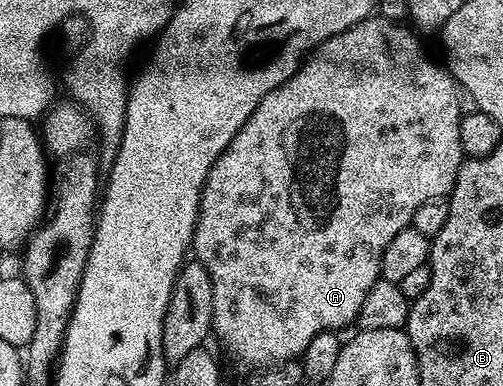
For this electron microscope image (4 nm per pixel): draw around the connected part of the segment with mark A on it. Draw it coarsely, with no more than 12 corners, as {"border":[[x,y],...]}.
{"border":[[371,16],[212,164],[192,254],[242,366],[342,332],[464,161]]}

